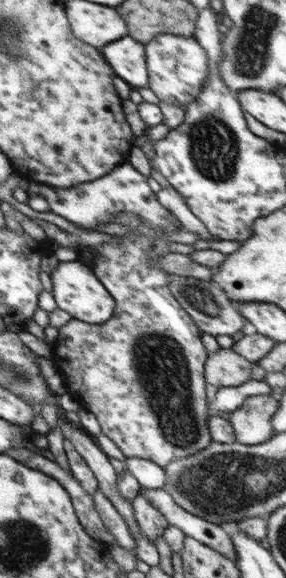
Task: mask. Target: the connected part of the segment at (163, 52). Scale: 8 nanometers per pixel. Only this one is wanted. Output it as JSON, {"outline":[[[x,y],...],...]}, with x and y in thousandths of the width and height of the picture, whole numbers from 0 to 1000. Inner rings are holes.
{"outline":[[[549,59],[503,78],[517,123],[517,151],[563,175],[591,175],[650,187],[689,171],[710,144],[727,135],[731,104],[724,90],[696,80],[675,62]]]}

